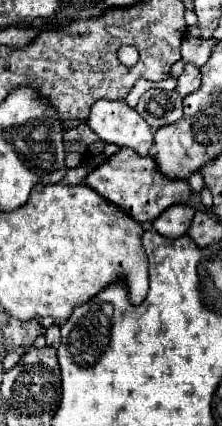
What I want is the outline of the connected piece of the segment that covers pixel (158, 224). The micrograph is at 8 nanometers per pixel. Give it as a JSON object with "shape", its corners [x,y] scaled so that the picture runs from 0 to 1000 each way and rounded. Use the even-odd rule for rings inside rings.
{"shape":[[[784,479],[685,521],[685,535],[748,559],[811,559],[847,545],[865,512],[874,512],[874,488],[838,479]]]}

